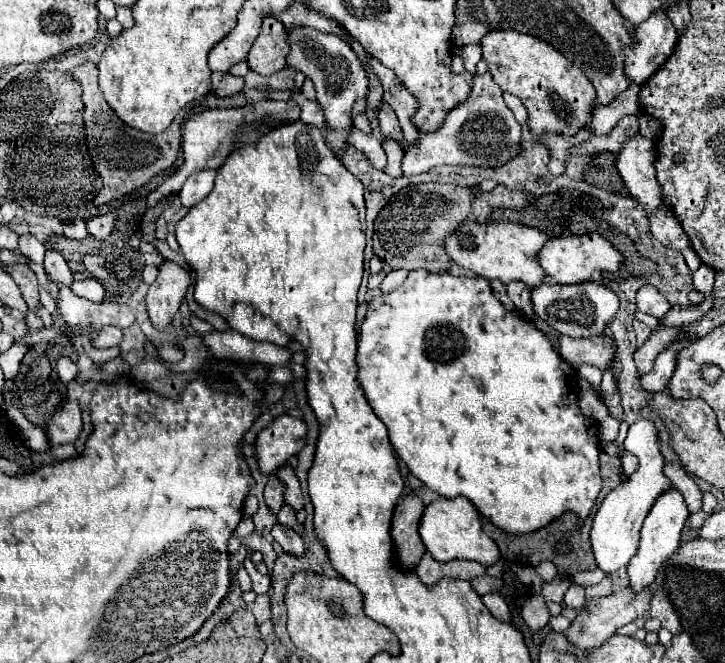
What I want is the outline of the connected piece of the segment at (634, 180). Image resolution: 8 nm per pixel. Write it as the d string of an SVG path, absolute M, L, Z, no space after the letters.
M634 135L622 143L616 165L626 187L630 189L632 197L644 207L646 215L664 205L660 185L654 175L654 161L654 141L642 135Z

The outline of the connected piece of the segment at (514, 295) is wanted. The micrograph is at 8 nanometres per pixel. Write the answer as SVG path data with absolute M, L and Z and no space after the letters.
M512 281L506 285L506 293L510 297L510 301L514 303L516 311L522 313L526 319L532 317L532 303L530 303L530 289L524 283Z

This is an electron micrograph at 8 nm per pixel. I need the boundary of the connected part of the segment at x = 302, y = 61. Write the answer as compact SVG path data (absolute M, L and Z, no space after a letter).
M288 27L288 45L290 53L286 65L312 79L316 87L316 99L326 119L326 143L336 155L340 155L340 151L350 145L348 135L353 128L351 111L354 101L366 97L368 93L368 77L360 65L360 59L342 37L322 33L312 27Z

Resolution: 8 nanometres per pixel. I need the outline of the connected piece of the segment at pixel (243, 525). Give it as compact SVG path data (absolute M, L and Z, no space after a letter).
M244 516L237 525L234 533L241 539L249 536L255 530L254 523L251 517Z

